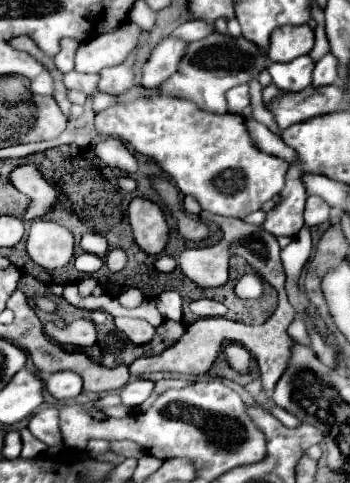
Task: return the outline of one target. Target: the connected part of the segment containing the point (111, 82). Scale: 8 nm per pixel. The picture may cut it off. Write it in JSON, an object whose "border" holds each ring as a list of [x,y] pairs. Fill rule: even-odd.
{"border":[[[130,54],[130,58],[126,58],[120,66],[114,68],[104,68],[100,74],[100,90],[108,92],[108,94],[122,94],[124,90],[134,86],[134,72],[132,72],[132,58],[134,54]]]}

